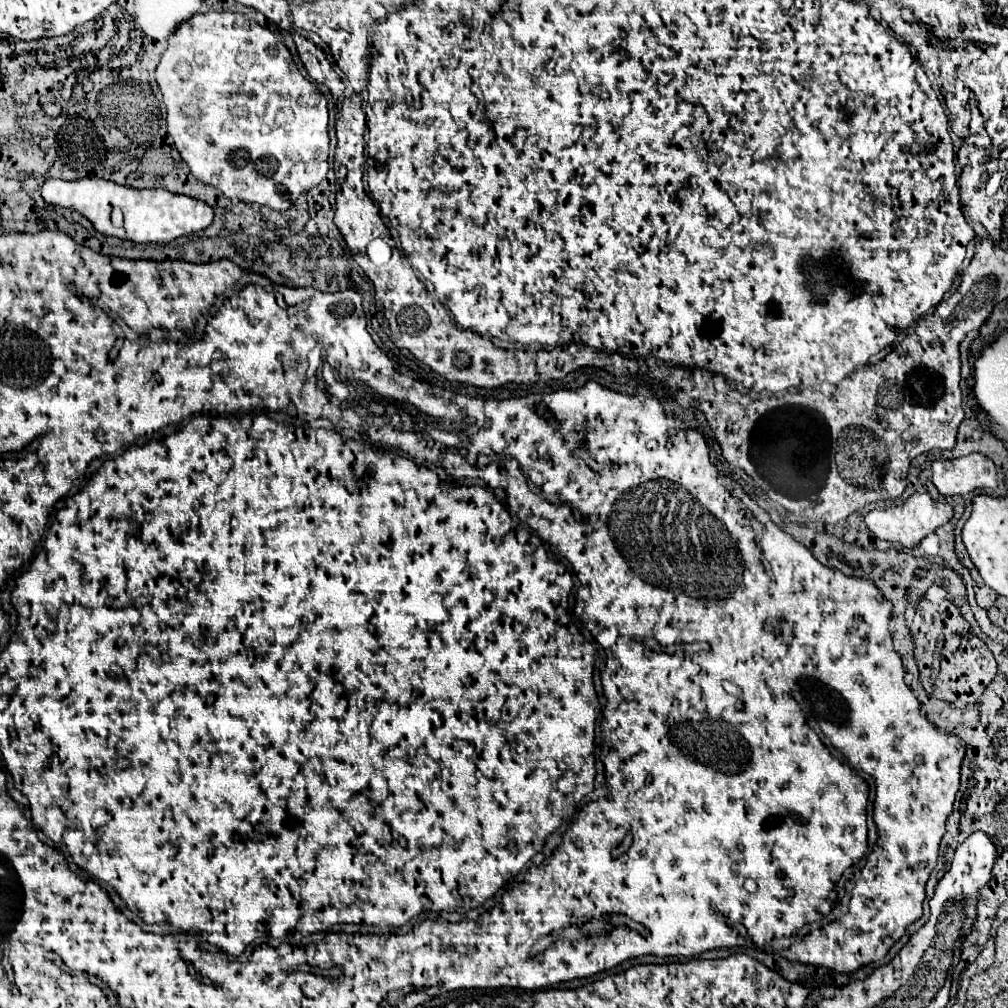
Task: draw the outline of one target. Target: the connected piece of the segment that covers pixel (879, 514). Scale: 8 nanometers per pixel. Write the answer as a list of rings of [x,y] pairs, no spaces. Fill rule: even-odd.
[[[915,492],[903,504],[873,508],[865,516],[865,524],[881,540],[897,542],[897,544],[903,544],[905,548],[915,548],[927,534],[935,532],[939,526],[947,524],[951,518],[953,518],[953,506],[951,504],[941,502],[941,500],[933,500],[927,492]]]

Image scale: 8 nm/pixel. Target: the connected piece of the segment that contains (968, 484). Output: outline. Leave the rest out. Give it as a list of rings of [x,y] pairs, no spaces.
[[[969,454],[953,460],[935,460],[931,482],[941,496],[963,496],[973,490],[993,492],[997,488],[995,464],[985,454]]]

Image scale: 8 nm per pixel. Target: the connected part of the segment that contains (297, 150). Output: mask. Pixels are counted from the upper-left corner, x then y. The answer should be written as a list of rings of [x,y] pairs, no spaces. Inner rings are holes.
[[[205,12],[195,14],[189,20],[181,22],[177,30],[169,36],[169,46],[161,56],[161,62],[157,64],[157,84],[163,94],[165,106],[167,106],[167,126],[169,136],[175,140],[175,146],[183,158],[183,162],[189,166],[195,178],[199,178],[205,184],[217,186],[227,198],[231,200],[243,200],[253,202],[259,206],[269,206],[273,210],[287,210],[305,188],[317,186],[321,180],[325,180],[329,164],[329,136],[327,136],[327,100],[319,92],[319,88],[307,80],[299,70],[297,64],[291,58],[291,52],[287,46],[275,38],[275,34],[267,28],[263,28],[259,22],[233,12]]]

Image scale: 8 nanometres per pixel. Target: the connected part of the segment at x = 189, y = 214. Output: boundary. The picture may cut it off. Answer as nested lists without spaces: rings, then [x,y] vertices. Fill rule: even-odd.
[[[79,178],[73,182],[47,180],[43,184],[41,192],[43,192],[45,202],[79,210],[85,218],[89,218],[93,222],[93,226],[101,234],[109,234],[109,236],[117,236],[123,240],[133,240],[133,242],[171,242],[179,236],[187,236],[191,232],[203,230],[213,222],[211,206],[207,206],[201,200],[183,196],[183,194],[173,194],[165,188],[135,190],[135,188],[119,186],[105,178]],[[115,206],[119,206],[123,210],[123,226],[121,228],[115,228],[111,224],[111,210]]]

